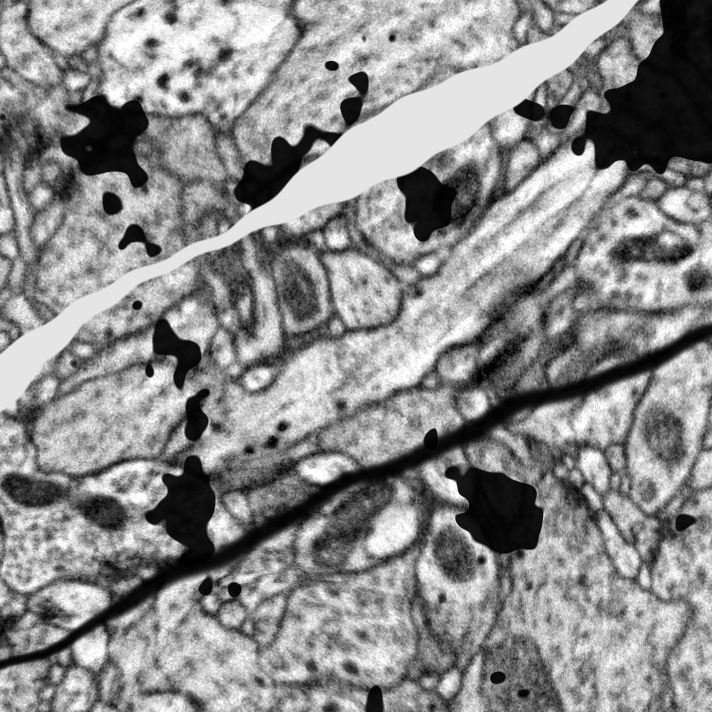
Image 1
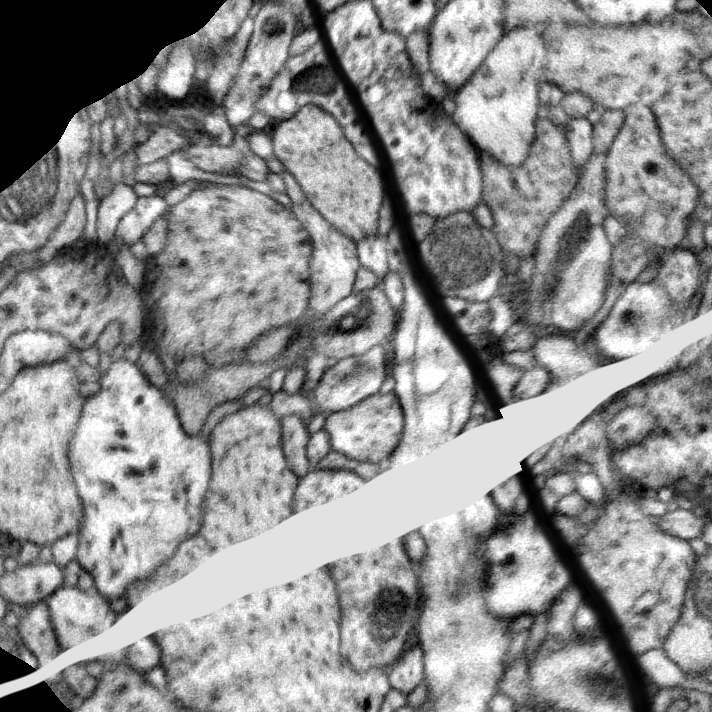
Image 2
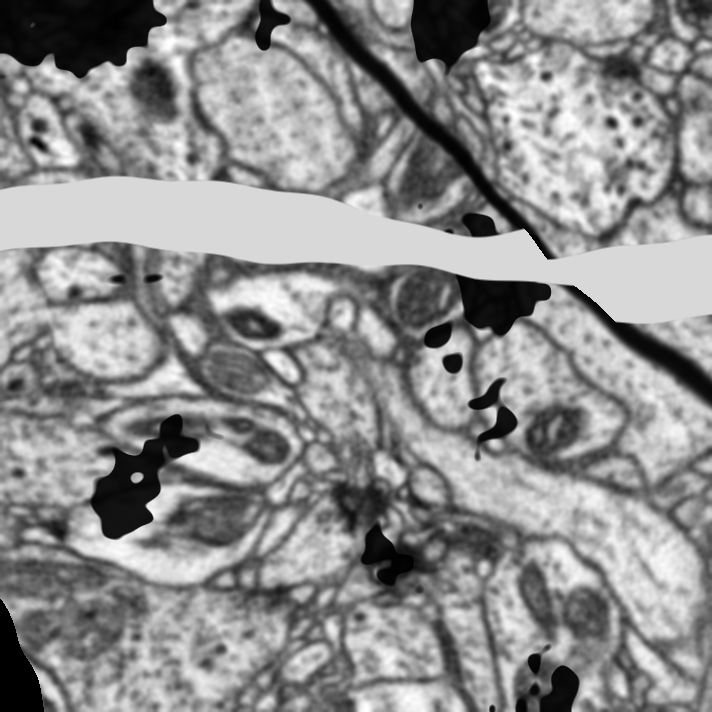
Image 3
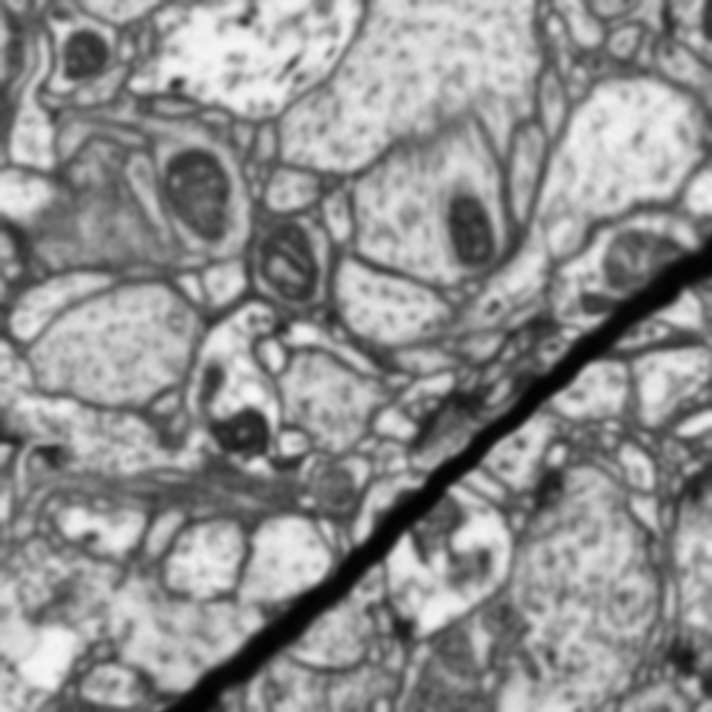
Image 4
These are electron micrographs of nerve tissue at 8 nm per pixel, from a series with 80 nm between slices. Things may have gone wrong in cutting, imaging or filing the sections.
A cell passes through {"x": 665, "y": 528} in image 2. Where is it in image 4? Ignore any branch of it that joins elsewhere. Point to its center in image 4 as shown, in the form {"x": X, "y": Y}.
{"x": 639, "y": 468}

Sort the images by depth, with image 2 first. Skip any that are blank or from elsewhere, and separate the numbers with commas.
2, 1, 3, 4

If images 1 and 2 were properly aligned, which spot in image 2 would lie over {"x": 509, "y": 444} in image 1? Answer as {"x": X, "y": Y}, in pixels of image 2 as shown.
{"x": 613, "y": 467}

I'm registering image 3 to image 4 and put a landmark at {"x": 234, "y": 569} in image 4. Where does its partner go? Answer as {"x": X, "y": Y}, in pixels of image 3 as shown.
{"x": 85, "y": 299}

